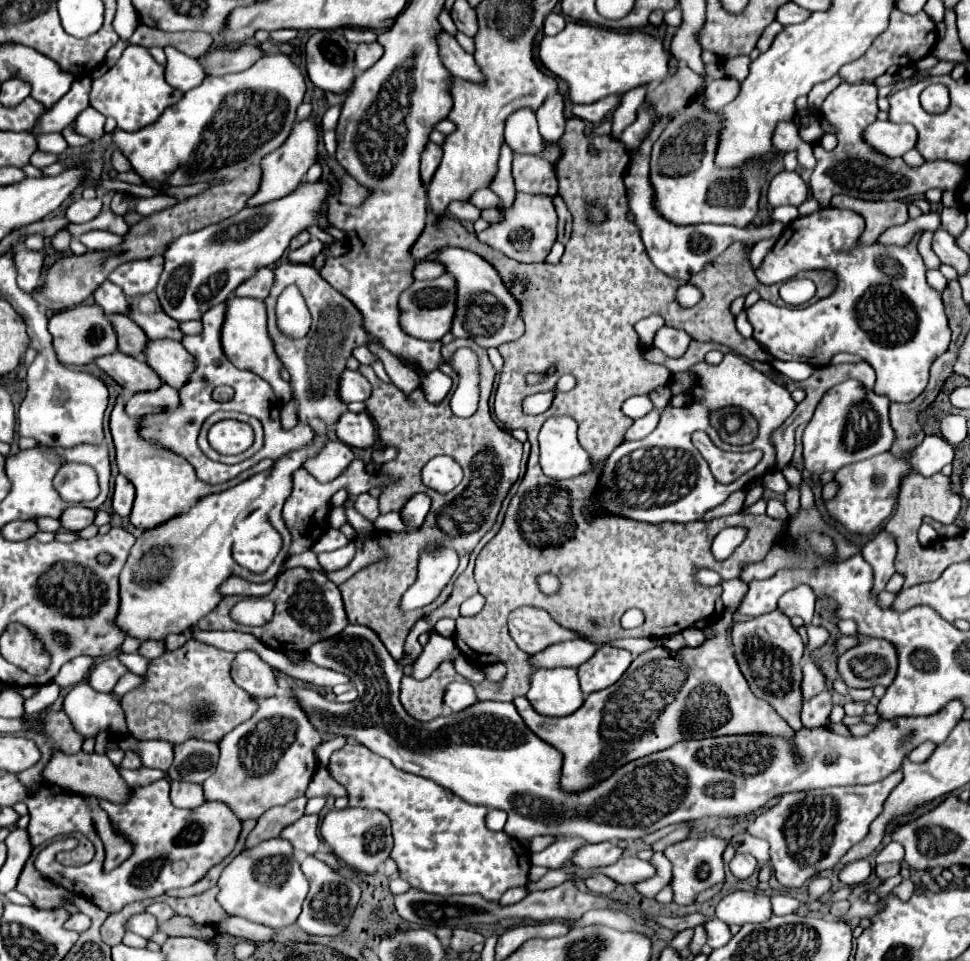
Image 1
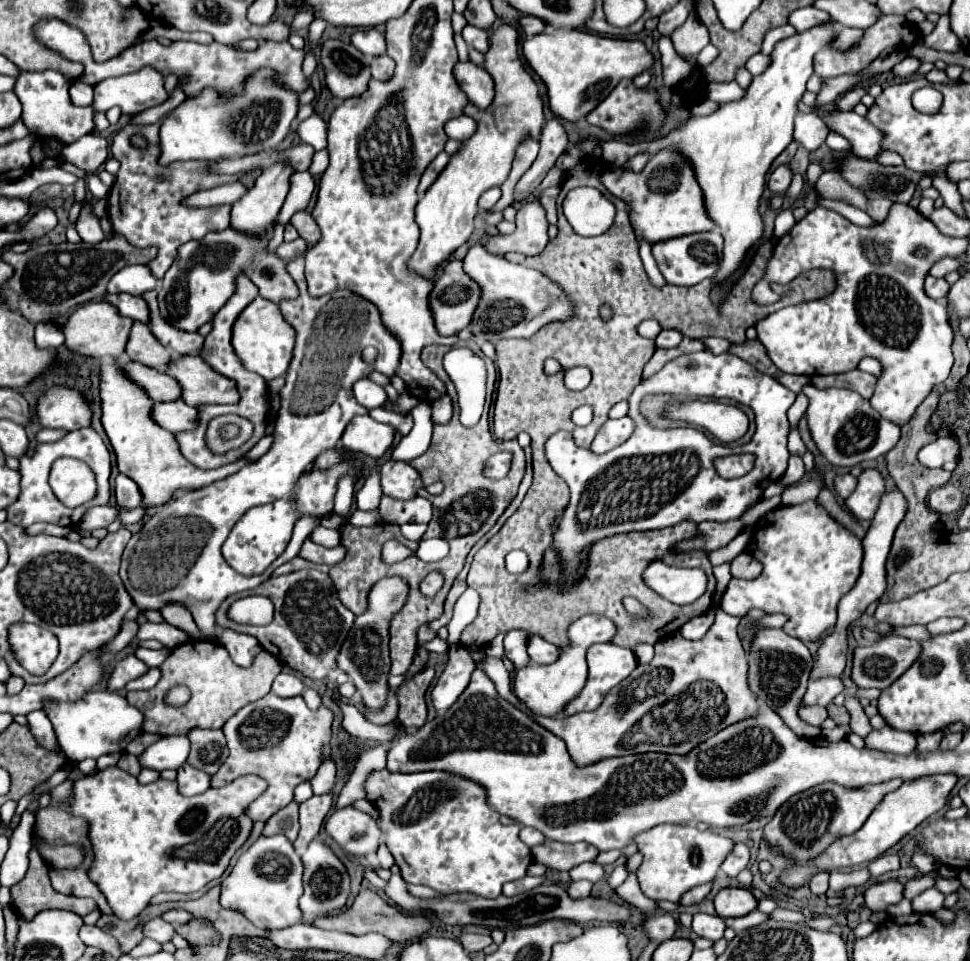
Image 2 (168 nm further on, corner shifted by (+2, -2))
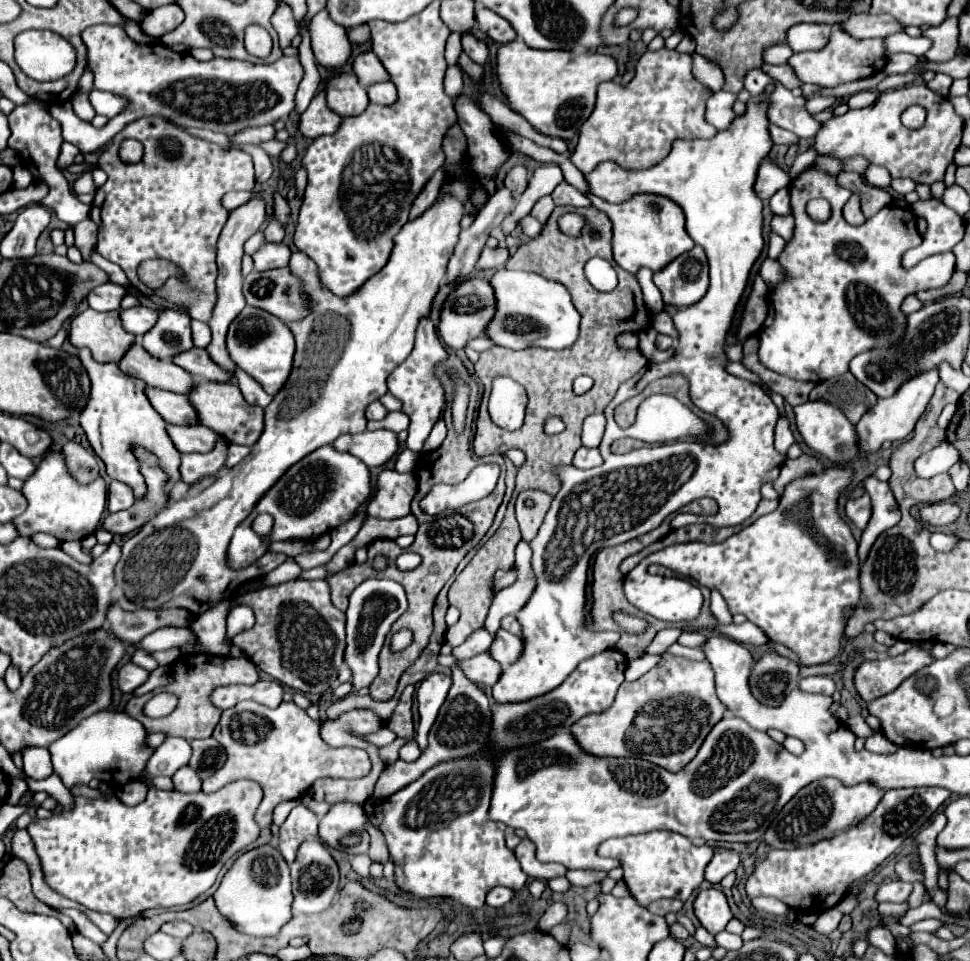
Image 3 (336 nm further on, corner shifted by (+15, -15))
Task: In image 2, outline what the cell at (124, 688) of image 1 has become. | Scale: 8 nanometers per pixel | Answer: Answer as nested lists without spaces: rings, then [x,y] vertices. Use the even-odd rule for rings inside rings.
[[[149,668],[147,674],[131,680],[125,686],[125,690],[149,690],[149,688],[153,688],[159,682],[159,678],[161,678],[161,670],[159,668]]]

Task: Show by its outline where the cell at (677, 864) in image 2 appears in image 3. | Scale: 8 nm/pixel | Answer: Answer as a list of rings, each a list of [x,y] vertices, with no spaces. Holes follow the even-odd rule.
[[[650,831],[642,835],[608,839],[600,845],[598,853],[602,857],[612,857],[620,861],[628,891],[640,907],[648,907],[658,899],[686,901],[692,891],[698,889],[704,881],[704,869],[714,857],[714,849],[710,845],[698,847],[688,837],[672,831]]]

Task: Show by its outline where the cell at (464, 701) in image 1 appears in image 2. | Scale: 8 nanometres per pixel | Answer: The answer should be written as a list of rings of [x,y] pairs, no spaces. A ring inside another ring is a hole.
[[[451,646],[449,662],[431,690],[431,700],[437,715],[445,714],[447,708],[459,698],[459,694],[467,688],[474,670],[475,663],[469,656],[469,650],[465,646]]]

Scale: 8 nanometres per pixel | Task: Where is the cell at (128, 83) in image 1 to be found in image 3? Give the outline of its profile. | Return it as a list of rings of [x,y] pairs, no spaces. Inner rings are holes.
[[[94,89],[90,93],[90,103],[98,115],[106,115],[108,119],[116,117],[118,113],[122,113],[130,105],[130,101],[126,97],[114,95],[108,91],[98,91],[98,89]]]

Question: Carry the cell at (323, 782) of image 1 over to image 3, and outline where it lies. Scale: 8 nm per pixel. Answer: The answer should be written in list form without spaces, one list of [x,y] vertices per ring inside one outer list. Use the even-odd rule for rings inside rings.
[[[294,799],[294,801],[282,801],[282,803],[274,809],[274,823],[276,823],[276,825],[282,825],[284,819],[288,817],[288,813],[290,813],[298,803],[300,803],[300,801],[296,801],[296,799]]]

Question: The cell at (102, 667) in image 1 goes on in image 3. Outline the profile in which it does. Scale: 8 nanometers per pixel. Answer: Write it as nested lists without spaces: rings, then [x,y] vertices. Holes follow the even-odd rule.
[[[126,663],[124,667],[120,667],[118,671],[118,689],[122,693],[132,693],[136,687],[140,687],[144,683],[144,679],[148,679],[148,671],[142,667],[136,667],[132,663]]]

